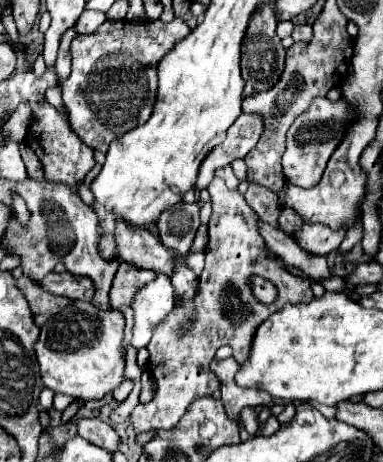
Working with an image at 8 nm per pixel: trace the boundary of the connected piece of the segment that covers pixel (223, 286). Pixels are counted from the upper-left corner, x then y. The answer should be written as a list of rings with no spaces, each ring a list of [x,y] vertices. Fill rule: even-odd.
[[[213,178],[207,190],[211,192],[213,200],[213,216],[209,222],[205,270],[199,276],[199,292],[193,302],[177,304],[173,308],[165,322],[157,326],[153,340],[147,346],[147,370],[155,380],[155,398],[147,404],[139,404],[131,412],[131,424],[135,434],[157,428],[173,428],[193,400],[211,396],[219,390],[217,376],[213,376],[213,372],[209,370],[209,362],[215,358],[215,352],[223,344],[229,344],[233,348],[235,360],[245,362],[251,350],[253,334],[257,326],[265,318],[269,318],[269,314],[281,310],[287,302],[297,304],[309,302],[313,298],[309,280],[285,272],[275,260],[267,256],[267,246],[257,232],[257,214],[249,208],[245,196],[241,192],[231,192],[221,178]],[[251,274],[269,278],[277,286],[279,296],[273,304],[263,306],[253,298],[247,284],[247,278]],[[189,316],[195,318],[193,326],[189,332],[185,332],[185,336],[179,336],[179,330],[185,326]]]

